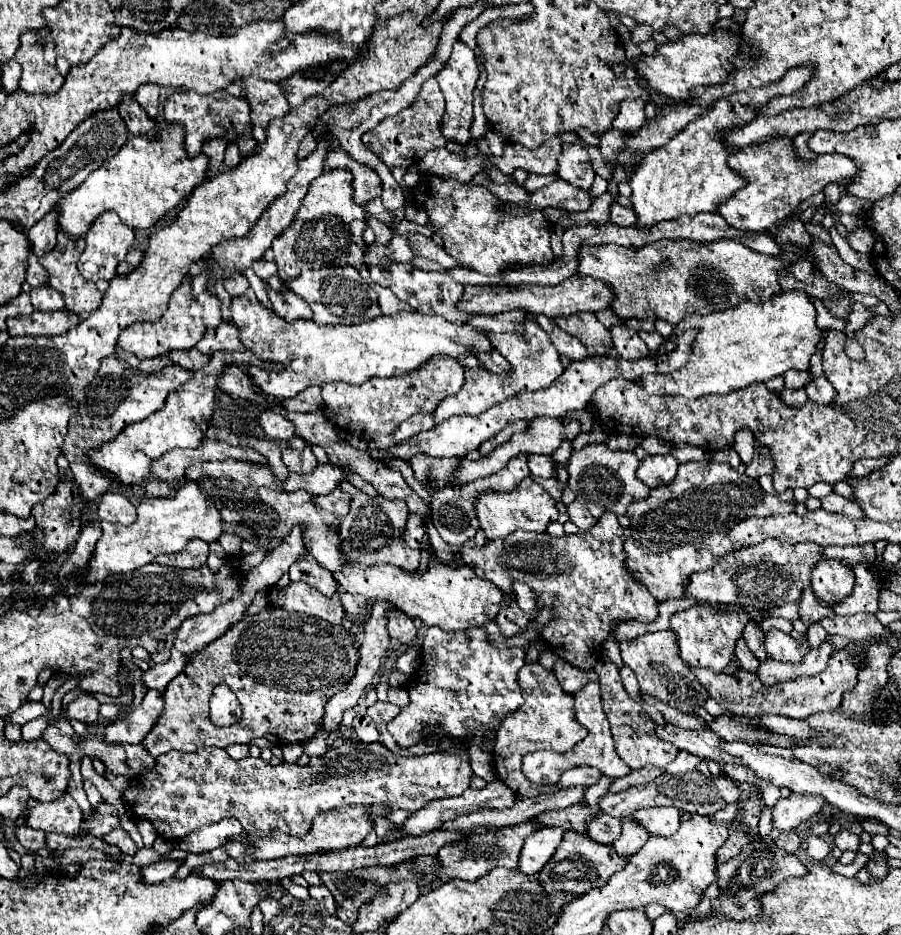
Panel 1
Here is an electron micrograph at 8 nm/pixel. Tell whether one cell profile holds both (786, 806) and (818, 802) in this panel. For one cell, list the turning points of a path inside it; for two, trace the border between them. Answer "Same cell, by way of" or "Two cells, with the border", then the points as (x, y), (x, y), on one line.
Same cell, by way of (802, 801)

